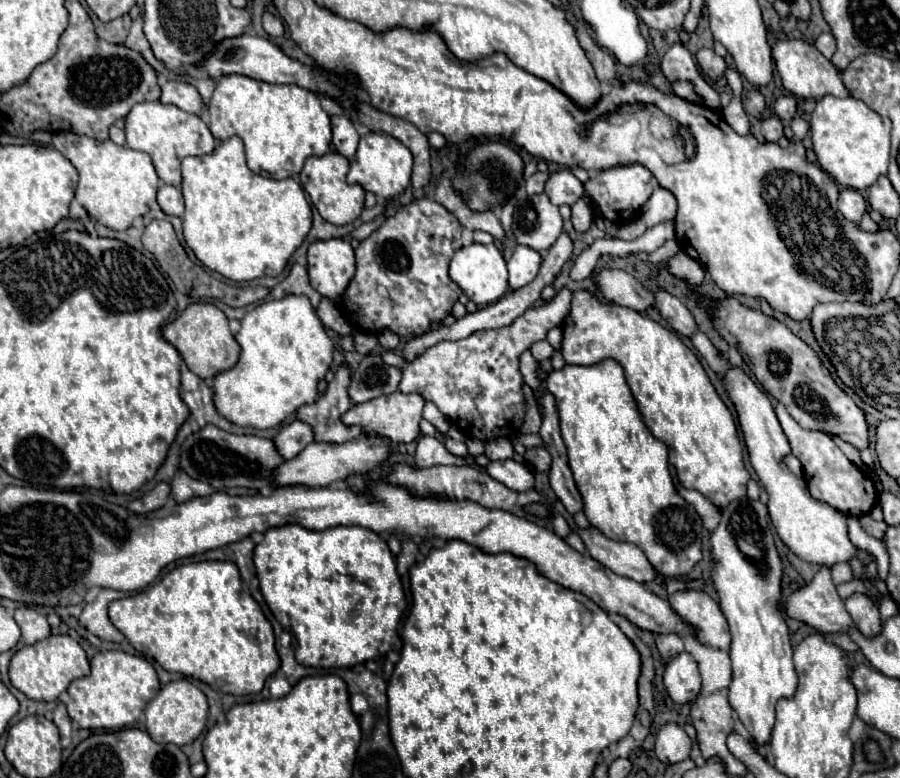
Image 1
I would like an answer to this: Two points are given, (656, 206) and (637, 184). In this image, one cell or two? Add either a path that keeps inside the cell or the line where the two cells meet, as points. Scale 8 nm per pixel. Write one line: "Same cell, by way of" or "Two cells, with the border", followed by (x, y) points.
Two cells, with the border (620, 228), (625, 228), (637, 219), (642, 206), (648, 201), (648, 198), (650, 198), (655, 187), (658, 185)

